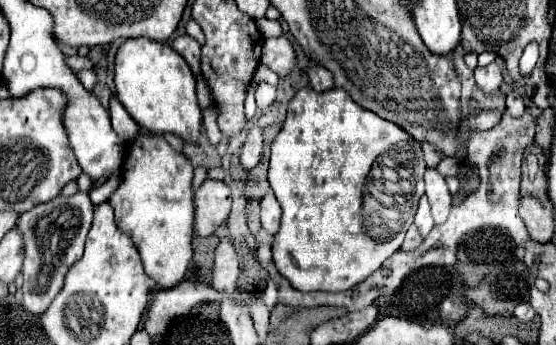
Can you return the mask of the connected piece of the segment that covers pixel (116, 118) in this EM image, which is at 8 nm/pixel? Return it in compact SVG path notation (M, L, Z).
M113 96L109 102L109 114L111 114L111 124L113 130L117 132L119 138L123 138L125 142L131 142L131 138L135 136L135 130L141 130L137 126L137 122L127 114L127 110L117 102L117 98Z

